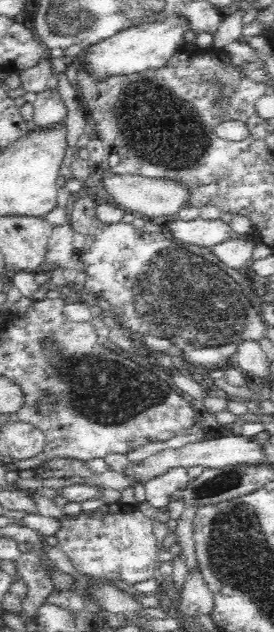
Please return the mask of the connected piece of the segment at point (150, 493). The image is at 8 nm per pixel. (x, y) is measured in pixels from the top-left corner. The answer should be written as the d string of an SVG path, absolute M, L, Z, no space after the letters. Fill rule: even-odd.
M175 467L165 472L160 477L155 477L144 483L146 501L153 508L166 511L171 500L171 494L184 489L190 481L187 468Z

